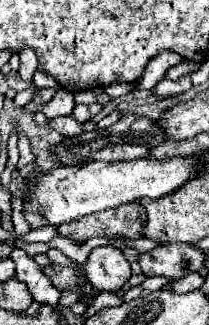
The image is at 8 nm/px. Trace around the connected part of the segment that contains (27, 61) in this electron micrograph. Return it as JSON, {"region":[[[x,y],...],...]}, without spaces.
{"region":[[[24,49],[18,53],[20,55],[20,69],[18,69],[18,75],[26,81],[26,83],[32,83],[32,77],[34,77],[34,71],[36,71],[36,55],[32,49]]]}

